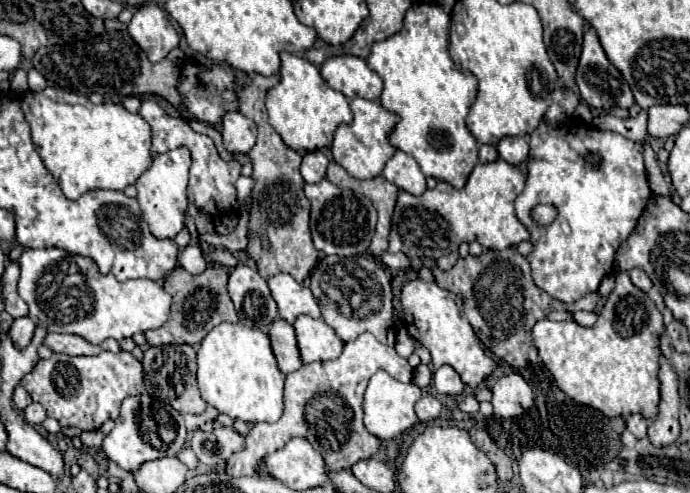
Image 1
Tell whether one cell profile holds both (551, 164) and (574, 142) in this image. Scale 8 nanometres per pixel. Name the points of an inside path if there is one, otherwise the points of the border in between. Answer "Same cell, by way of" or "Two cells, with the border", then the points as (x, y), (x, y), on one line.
Same cell, by way of (556, 162), (563, 140)

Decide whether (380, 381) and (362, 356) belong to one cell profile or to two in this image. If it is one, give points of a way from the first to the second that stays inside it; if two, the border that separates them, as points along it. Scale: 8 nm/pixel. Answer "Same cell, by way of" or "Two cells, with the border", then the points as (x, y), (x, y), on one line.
Two cells, with the border (381, 440), (372, 435), (366, 429), (363, 422), (363, 396), (370, 377), (378, 369), (384, 368), (398, 381), (413, 382)

